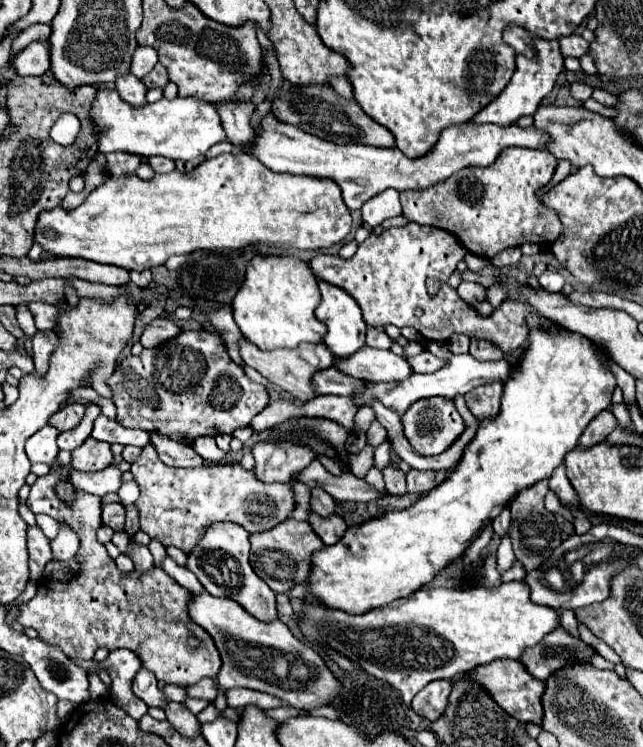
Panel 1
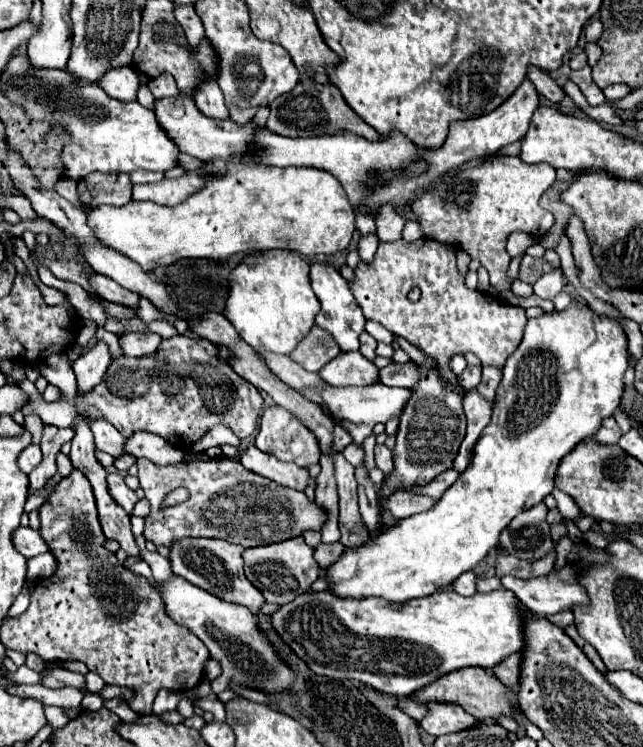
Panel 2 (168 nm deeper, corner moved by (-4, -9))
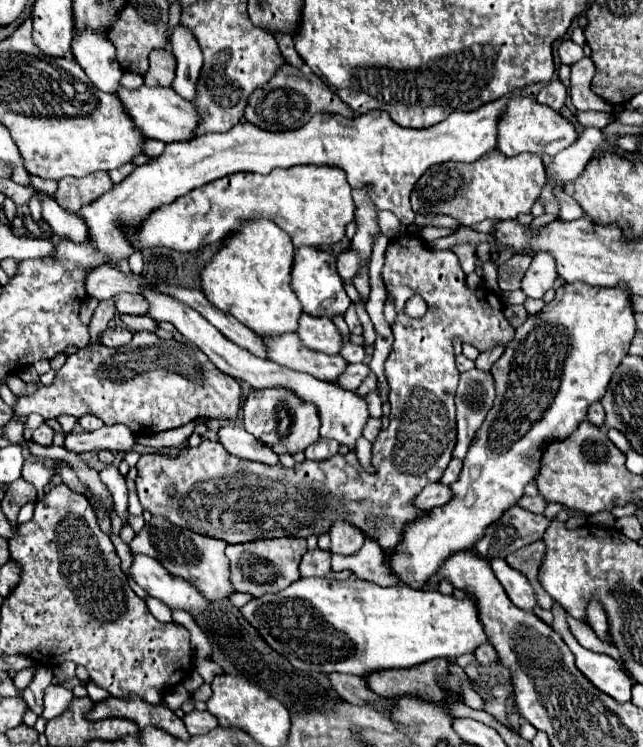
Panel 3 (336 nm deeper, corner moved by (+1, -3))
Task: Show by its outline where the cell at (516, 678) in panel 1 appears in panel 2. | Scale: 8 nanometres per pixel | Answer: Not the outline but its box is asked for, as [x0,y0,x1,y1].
[411,668,519,720]

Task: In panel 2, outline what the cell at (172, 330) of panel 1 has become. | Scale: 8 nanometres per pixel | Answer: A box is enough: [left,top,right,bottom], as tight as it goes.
[119,332,161,356]

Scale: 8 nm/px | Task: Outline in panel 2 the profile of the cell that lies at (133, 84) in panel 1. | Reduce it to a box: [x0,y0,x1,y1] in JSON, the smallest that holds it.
[99,66,139,102]

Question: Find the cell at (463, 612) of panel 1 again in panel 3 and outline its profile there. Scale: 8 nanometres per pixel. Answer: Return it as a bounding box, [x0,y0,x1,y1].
[240,578,490,678]

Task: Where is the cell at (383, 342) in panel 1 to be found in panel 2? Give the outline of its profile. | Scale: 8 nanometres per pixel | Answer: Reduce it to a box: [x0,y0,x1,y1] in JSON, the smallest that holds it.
[359,332,377,360]

